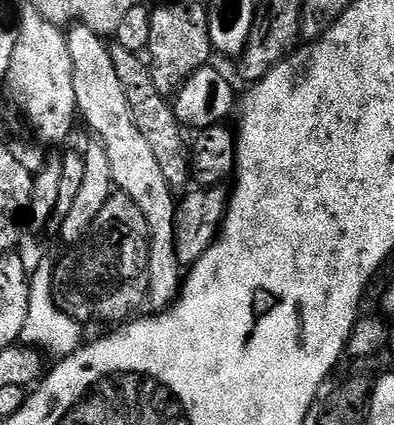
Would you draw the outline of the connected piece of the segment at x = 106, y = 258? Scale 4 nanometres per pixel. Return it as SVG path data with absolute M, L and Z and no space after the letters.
M114 191L107 198L103 210L99 211L85 239L80 244L70 247L58 261L53 276L53 300L63 313L77 320L82 326L89 326L96 320L128 321L130 317L144 309L141 307L146 307L148 295L149 231L147 230L147 218L143 218L139 206L135 206L135 202L127 198L127 194Z

